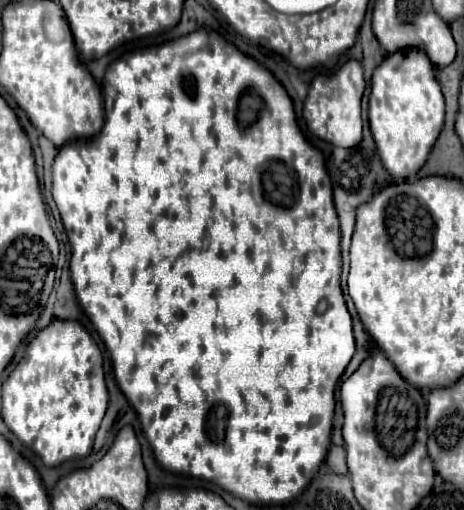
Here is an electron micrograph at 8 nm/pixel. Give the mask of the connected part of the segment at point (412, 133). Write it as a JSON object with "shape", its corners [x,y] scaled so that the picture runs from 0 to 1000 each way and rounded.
{"shape":[[[866,98],[828,114],[802,145],[793,200],[797,255],[806,255],[810,294],[823,322],[853,353],[888,349],[922,314],[922,302],[957,243],[953,176],[935,149],[935,129],[909,98]]]}

